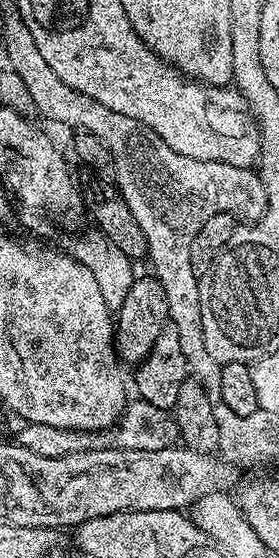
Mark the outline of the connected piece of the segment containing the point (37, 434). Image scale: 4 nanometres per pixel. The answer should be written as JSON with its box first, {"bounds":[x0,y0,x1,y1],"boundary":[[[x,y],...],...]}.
{"bounds":[17,398,181,458],"boundary":[[[138,398],[132,399],[123,411],[123,417],[112,428],[101,432],[82,432],[44,424],[22,425],[17,442],[25,446],[25,450],[33,450],[47,458],[61,458],[65,454],[87,452],[90,448],[120,448],[121,450],[165,450],[176,447],[181,437],[174,415],[166,408],[149,406],[149,402]]]}

